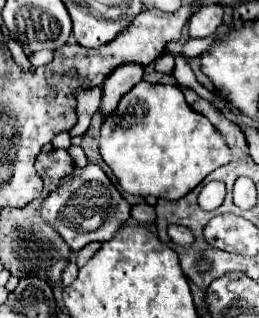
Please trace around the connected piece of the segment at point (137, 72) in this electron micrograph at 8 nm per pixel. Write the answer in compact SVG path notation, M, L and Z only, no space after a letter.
M127 63L127 65L119 65L119 69L115 69L111 77L107 77L107 81L103 83L103 101L101 101L103 115L109 115L115 111L119 99L143 79L143 73L145 73L143 65Z

